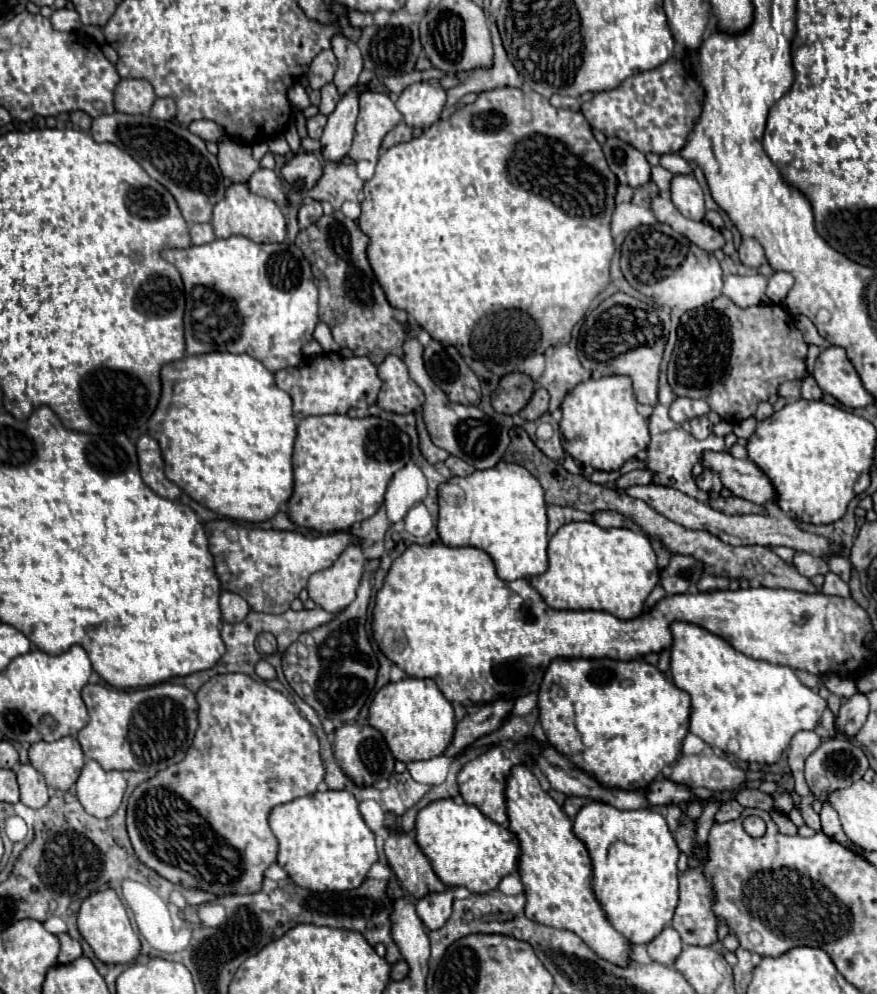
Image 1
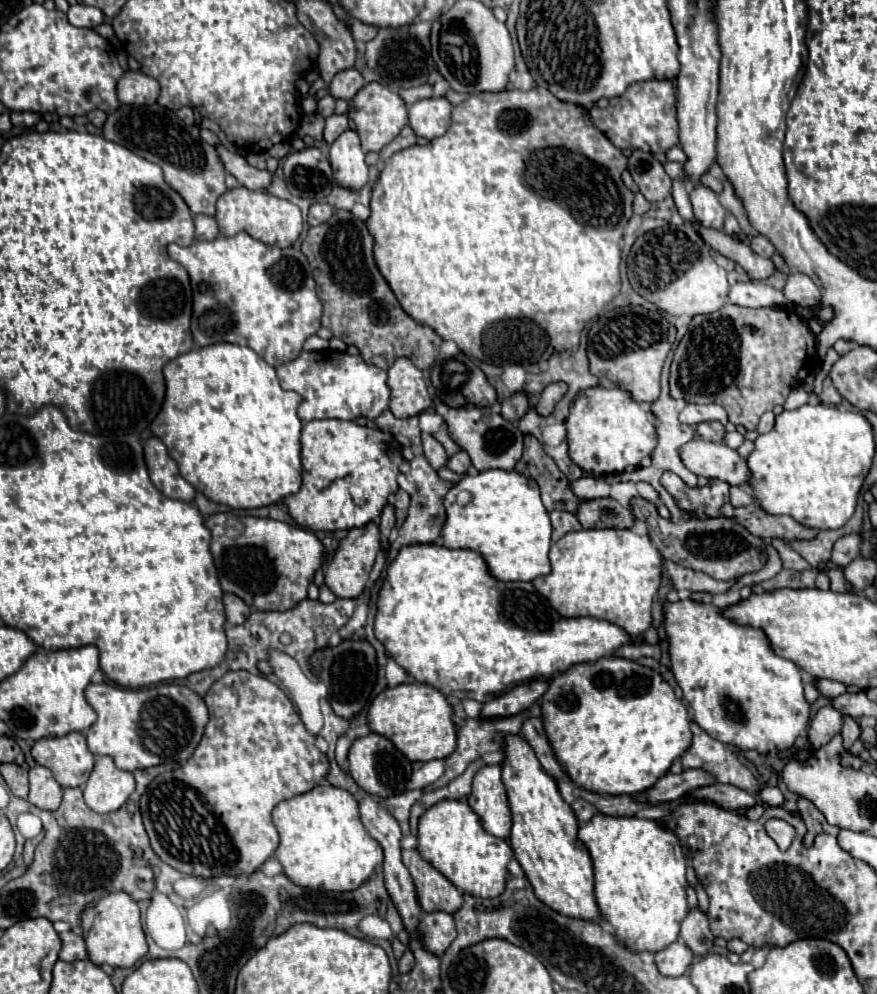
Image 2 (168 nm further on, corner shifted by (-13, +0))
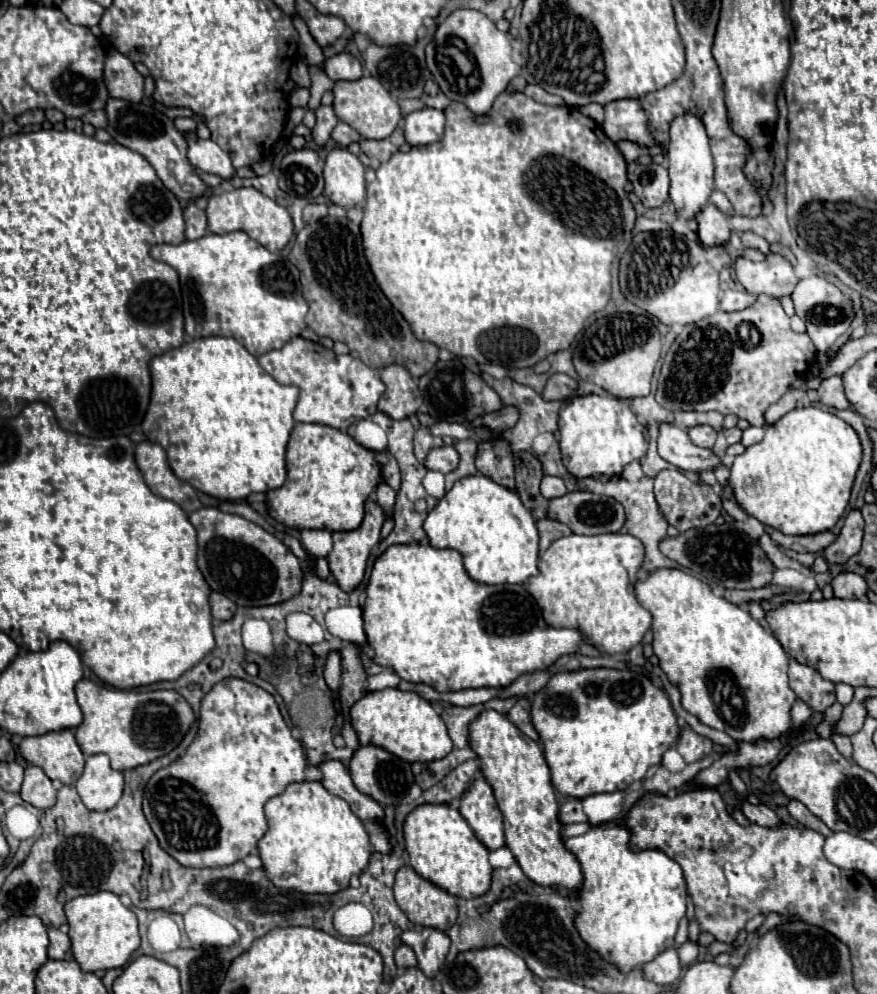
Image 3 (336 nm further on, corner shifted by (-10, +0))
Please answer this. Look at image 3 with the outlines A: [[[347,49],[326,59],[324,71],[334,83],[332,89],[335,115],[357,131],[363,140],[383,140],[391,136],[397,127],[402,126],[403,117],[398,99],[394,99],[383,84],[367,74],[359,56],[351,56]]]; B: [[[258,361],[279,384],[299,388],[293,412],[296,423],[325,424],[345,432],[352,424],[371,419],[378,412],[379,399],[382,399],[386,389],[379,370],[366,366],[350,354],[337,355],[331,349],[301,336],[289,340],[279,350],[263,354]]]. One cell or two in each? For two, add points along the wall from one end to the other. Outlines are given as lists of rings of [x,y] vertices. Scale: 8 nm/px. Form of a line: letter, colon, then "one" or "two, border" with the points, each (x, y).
A: two, border (365, 73), (353, 81), (339, 80), (335, 83)
B: one

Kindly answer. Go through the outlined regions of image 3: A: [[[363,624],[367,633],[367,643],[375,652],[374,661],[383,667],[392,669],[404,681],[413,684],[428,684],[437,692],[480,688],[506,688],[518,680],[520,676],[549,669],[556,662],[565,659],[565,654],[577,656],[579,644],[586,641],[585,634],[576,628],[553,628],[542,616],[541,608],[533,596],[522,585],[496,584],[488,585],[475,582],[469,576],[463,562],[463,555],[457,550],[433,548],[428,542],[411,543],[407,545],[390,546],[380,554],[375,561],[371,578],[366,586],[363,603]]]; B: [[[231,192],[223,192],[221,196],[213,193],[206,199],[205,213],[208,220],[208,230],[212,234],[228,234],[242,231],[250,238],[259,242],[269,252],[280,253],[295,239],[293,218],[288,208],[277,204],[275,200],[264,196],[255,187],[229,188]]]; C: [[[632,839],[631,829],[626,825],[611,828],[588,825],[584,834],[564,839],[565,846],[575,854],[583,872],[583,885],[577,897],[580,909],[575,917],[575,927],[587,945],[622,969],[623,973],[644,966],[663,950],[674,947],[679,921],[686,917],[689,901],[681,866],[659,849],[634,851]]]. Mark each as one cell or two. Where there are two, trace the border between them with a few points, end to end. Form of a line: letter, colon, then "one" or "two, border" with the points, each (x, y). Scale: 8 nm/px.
A: one
B: one
C: one

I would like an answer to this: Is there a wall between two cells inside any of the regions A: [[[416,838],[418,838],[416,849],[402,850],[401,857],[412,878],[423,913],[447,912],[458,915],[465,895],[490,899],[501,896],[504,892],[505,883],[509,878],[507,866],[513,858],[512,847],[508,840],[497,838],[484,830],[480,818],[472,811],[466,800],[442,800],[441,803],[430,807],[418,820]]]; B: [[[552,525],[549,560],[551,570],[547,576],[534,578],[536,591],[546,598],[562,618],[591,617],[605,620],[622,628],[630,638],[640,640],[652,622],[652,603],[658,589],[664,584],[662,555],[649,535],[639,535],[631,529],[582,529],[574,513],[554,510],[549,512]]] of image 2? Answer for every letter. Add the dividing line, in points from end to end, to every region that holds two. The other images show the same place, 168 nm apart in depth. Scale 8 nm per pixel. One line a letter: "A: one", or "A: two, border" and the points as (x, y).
A: two, border (416, 848), (423, 859), (431, 863), (465, 894)
B: two, border (581, 529), (568, 531), (551, 543)

